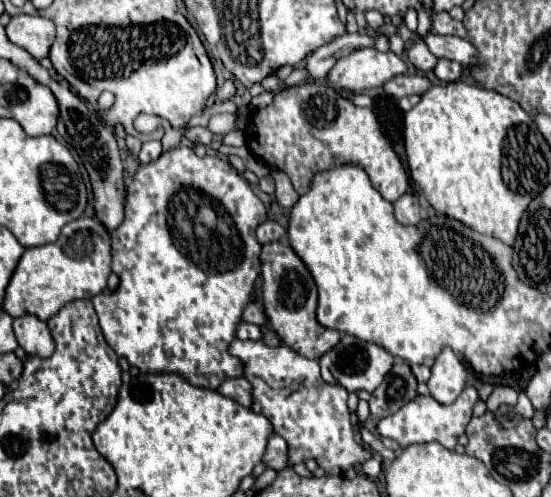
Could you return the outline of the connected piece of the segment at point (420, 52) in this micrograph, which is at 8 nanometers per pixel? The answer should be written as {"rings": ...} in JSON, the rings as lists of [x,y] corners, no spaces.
{"rings":[[[421,37],[411,43],[407,55],[409,55],[409,61],[411,61],[419,71],[431,71],[431,69],[435,67],[435,63],[437,63],[437,57],[429,51],[429,47],[425,45],[425,41],[423,41]]]}

